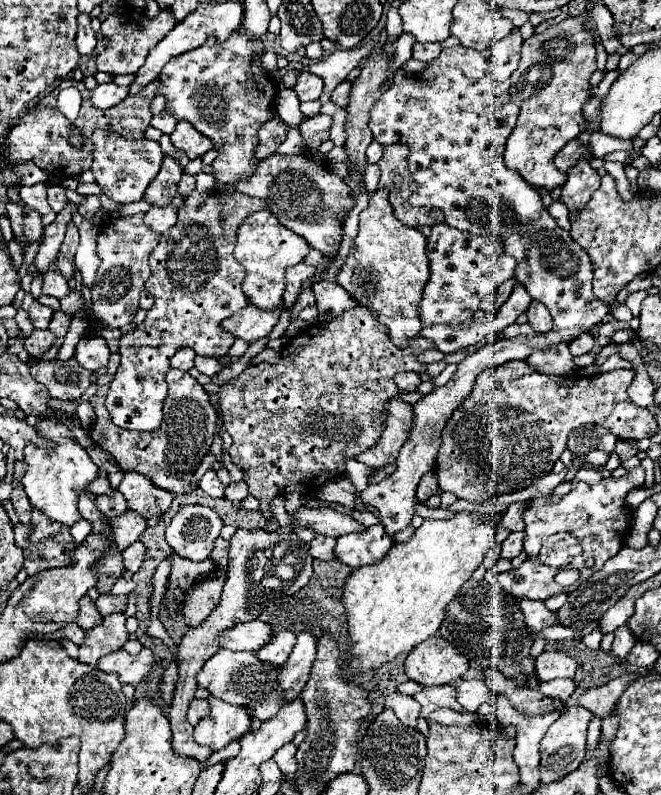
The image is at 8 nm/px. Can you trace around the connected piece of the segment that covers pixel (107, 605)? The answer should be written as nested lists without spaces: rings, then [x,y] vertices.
[[[100,595],[100,599],[96,601],[96,607],[106,617],[106,615],[112,615],[112,613],[124,613],[126,611],[126,603],[128,603],[126,595],[118,595],[118,597]]]

